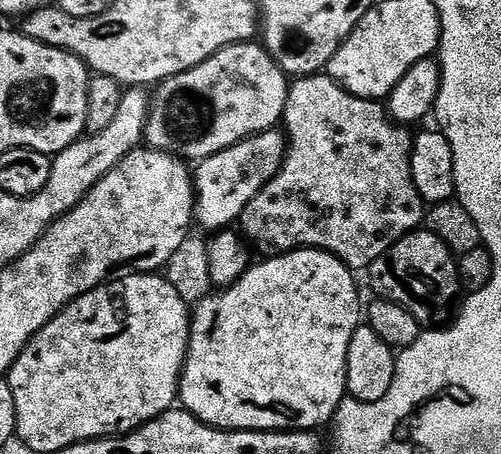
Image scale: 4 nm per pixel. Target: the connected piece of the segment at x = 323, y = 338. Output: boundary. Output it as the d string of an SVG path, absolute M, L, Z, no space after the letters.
M303 249L288 251L284 255L275 255L255 262L225 289L215 290L205 295L200 302L193 304L190 317L190 344L186 350L186 364L182 367L182 378L178 384L178 399L181 406L192 412L201 423L209 427L218 427L221 431L314 431L333 420L343 399L347 398L346 362L348 345L352 333L360 326L364 315L364 303L358 300L358 287L354 284L355 272L328 251Z

